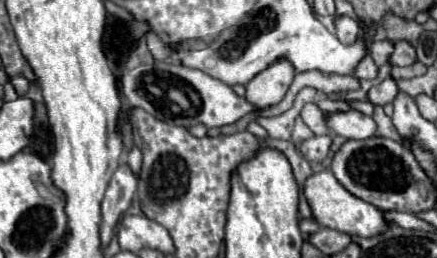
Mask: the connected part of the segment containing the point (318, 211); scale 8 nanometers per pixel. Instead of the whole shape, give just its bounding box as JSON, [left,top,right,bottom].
[304,170,388,237]

